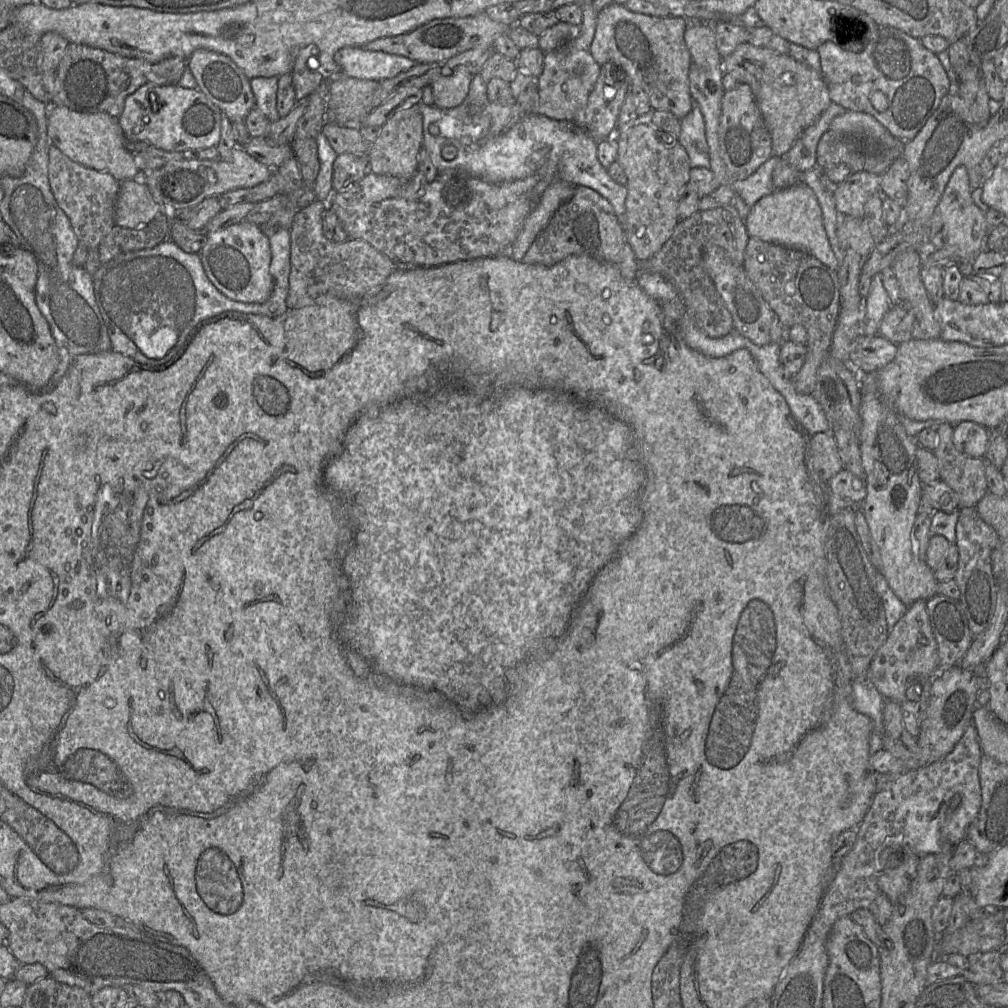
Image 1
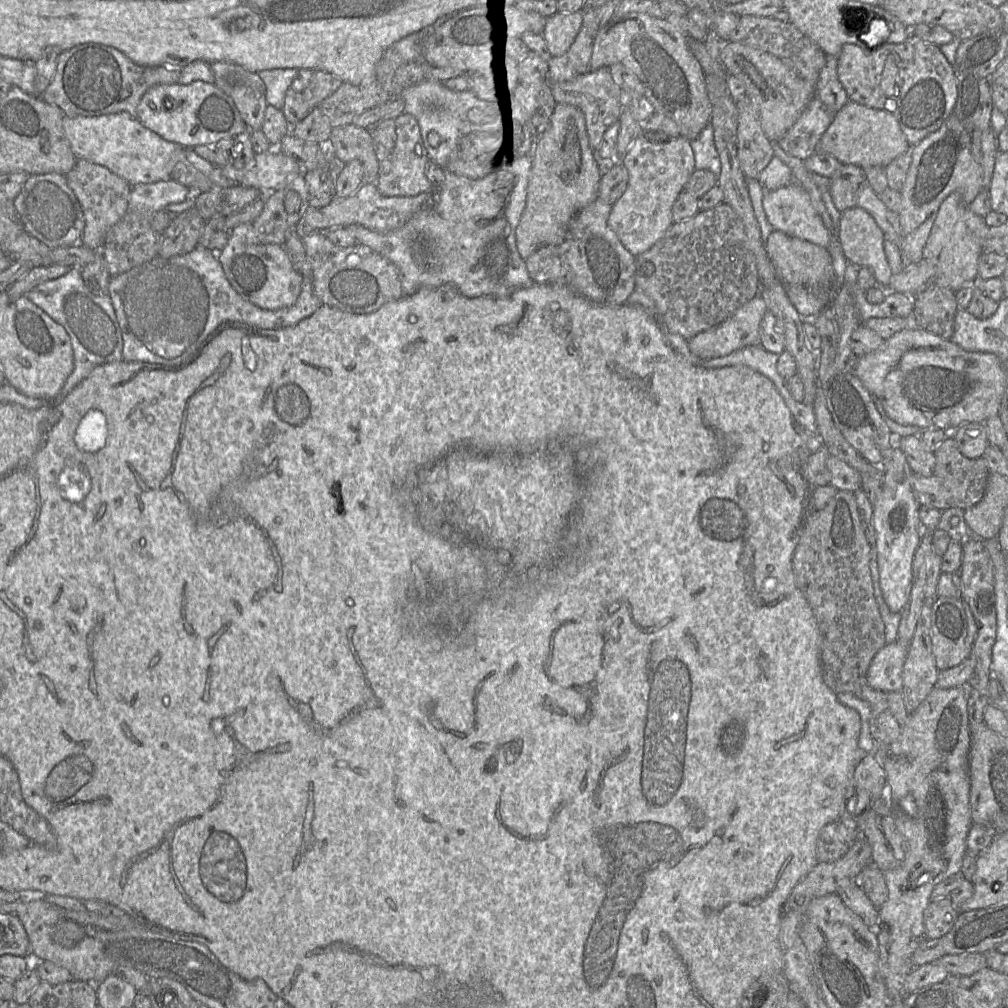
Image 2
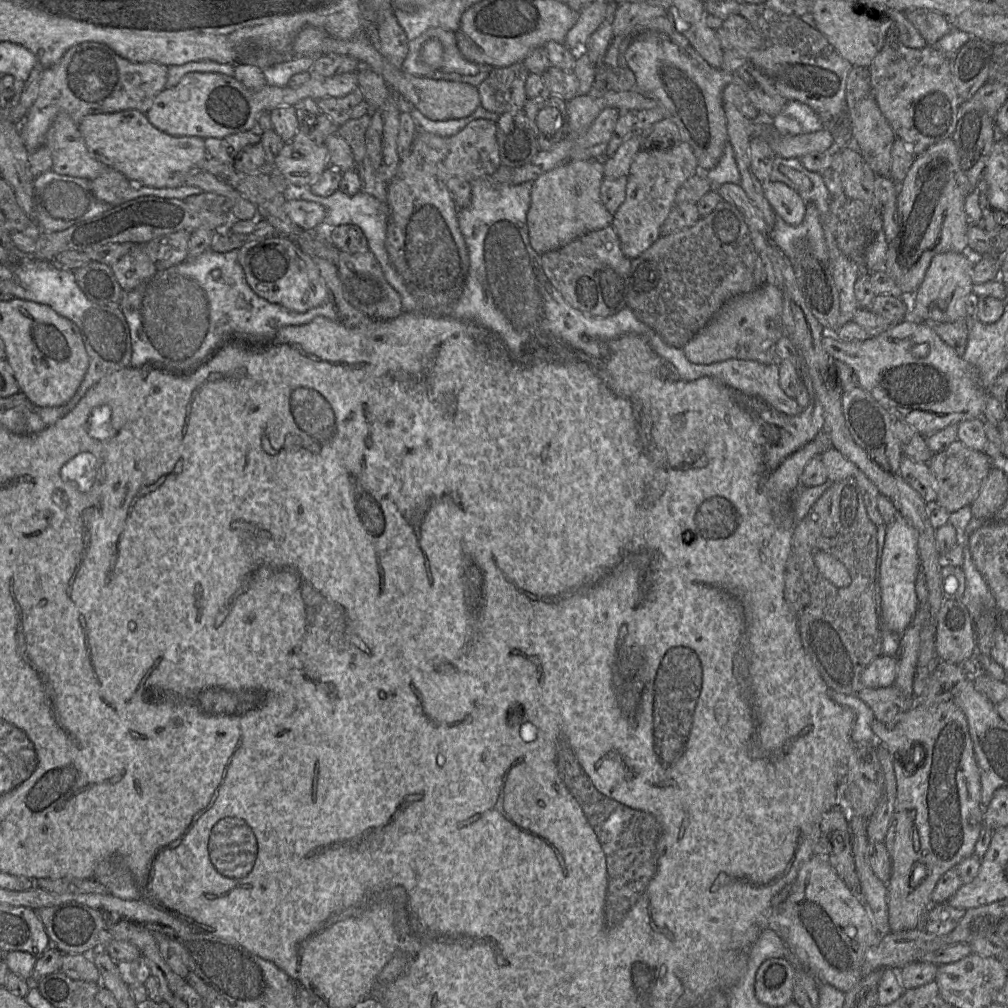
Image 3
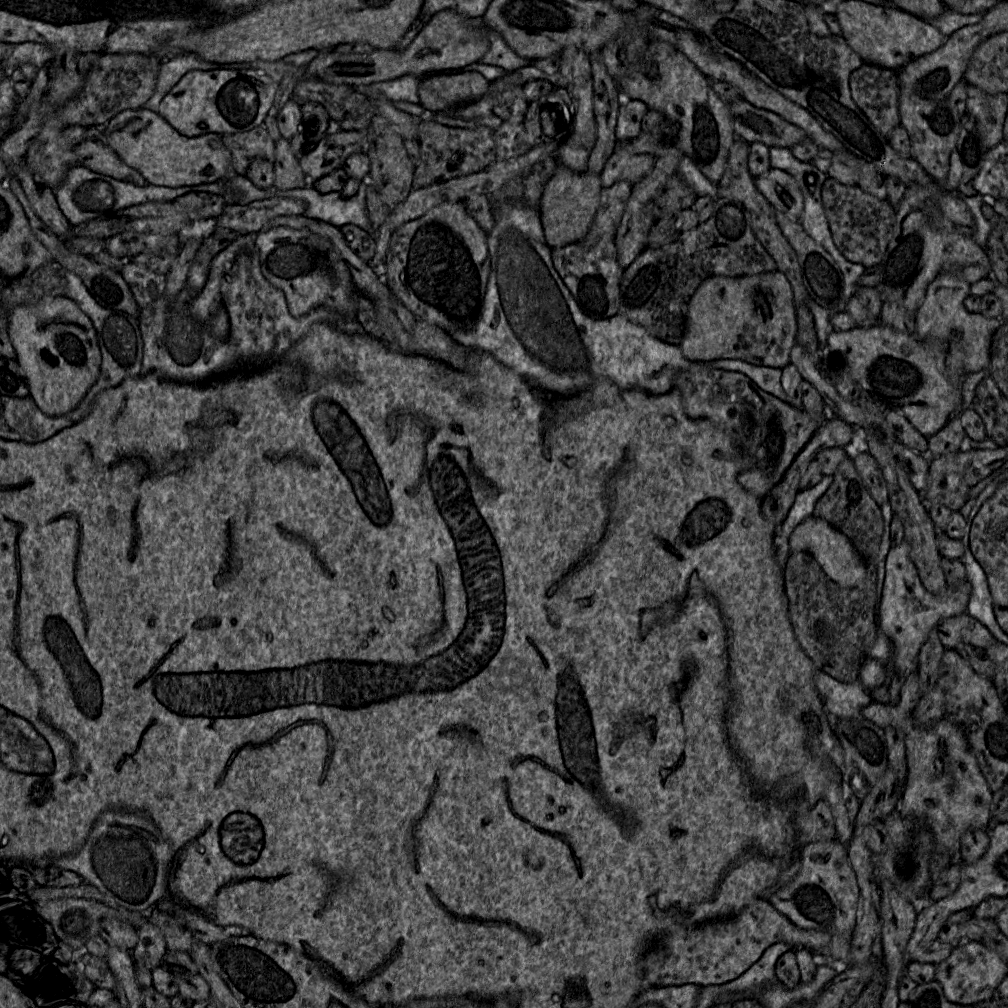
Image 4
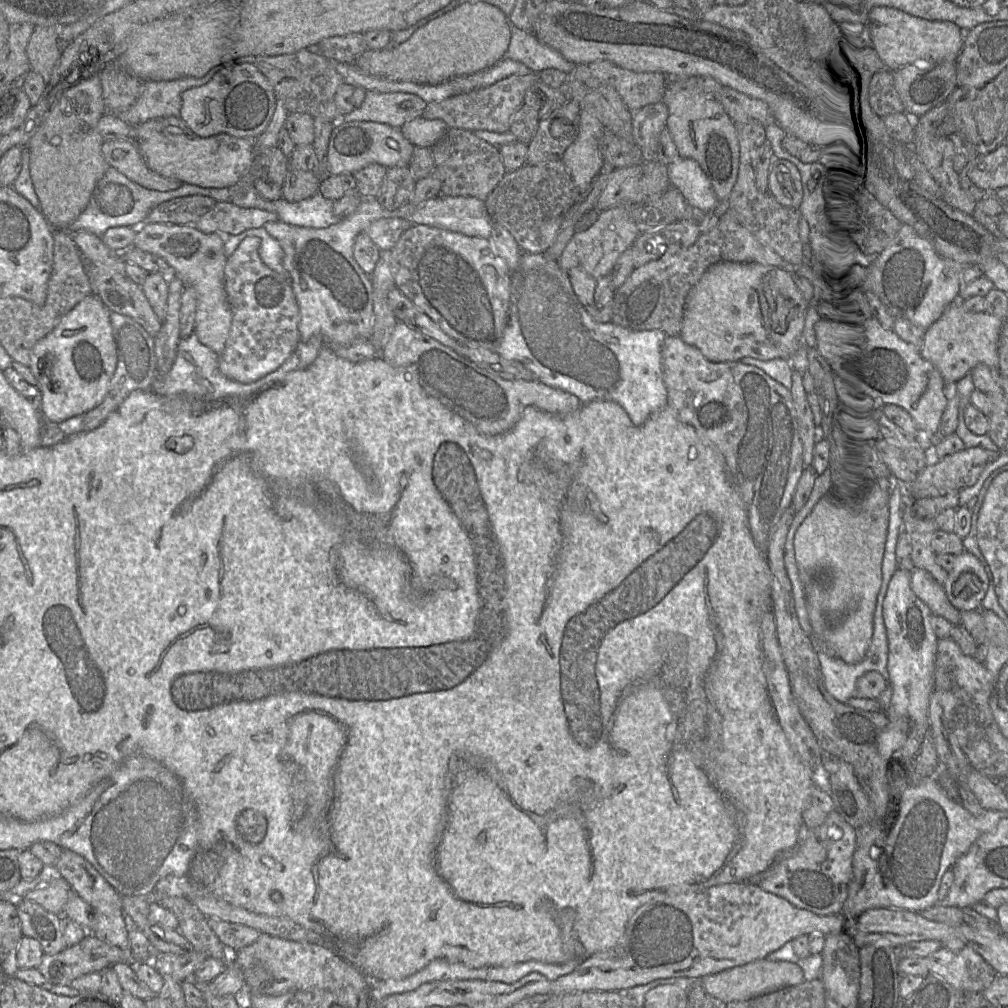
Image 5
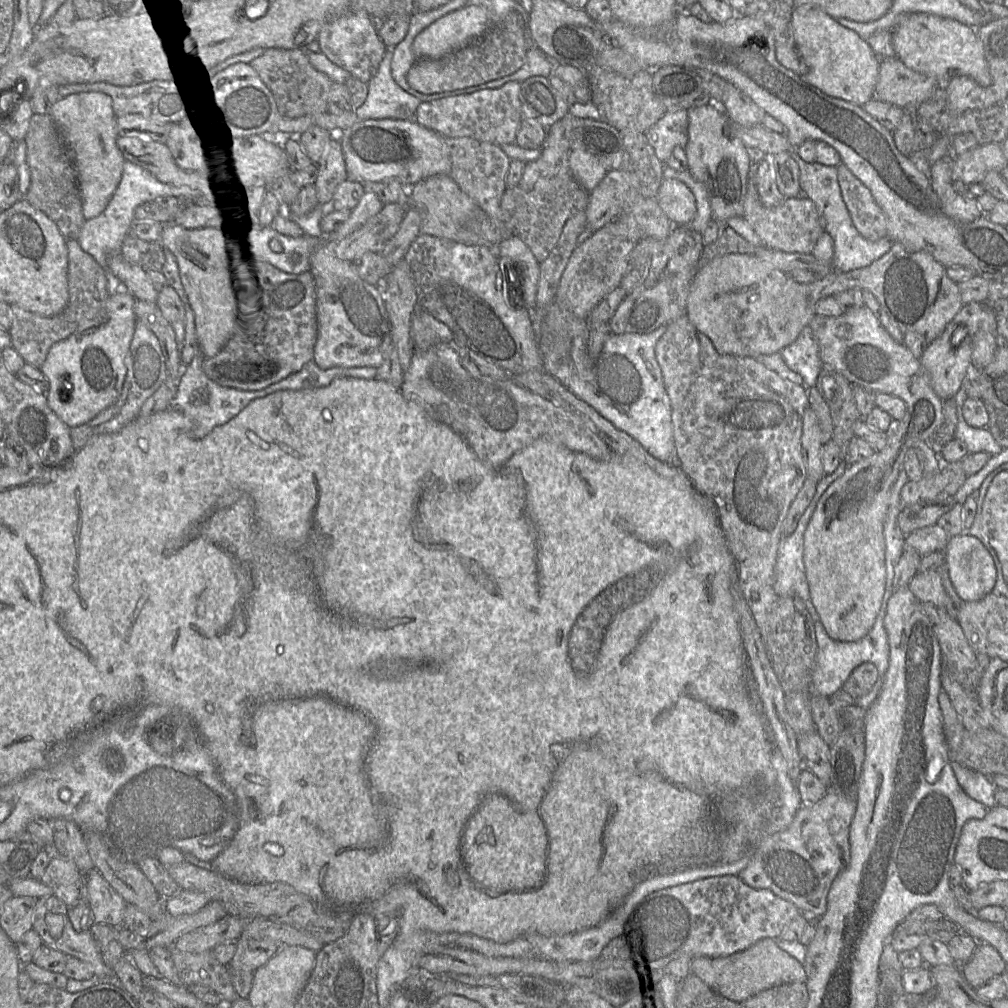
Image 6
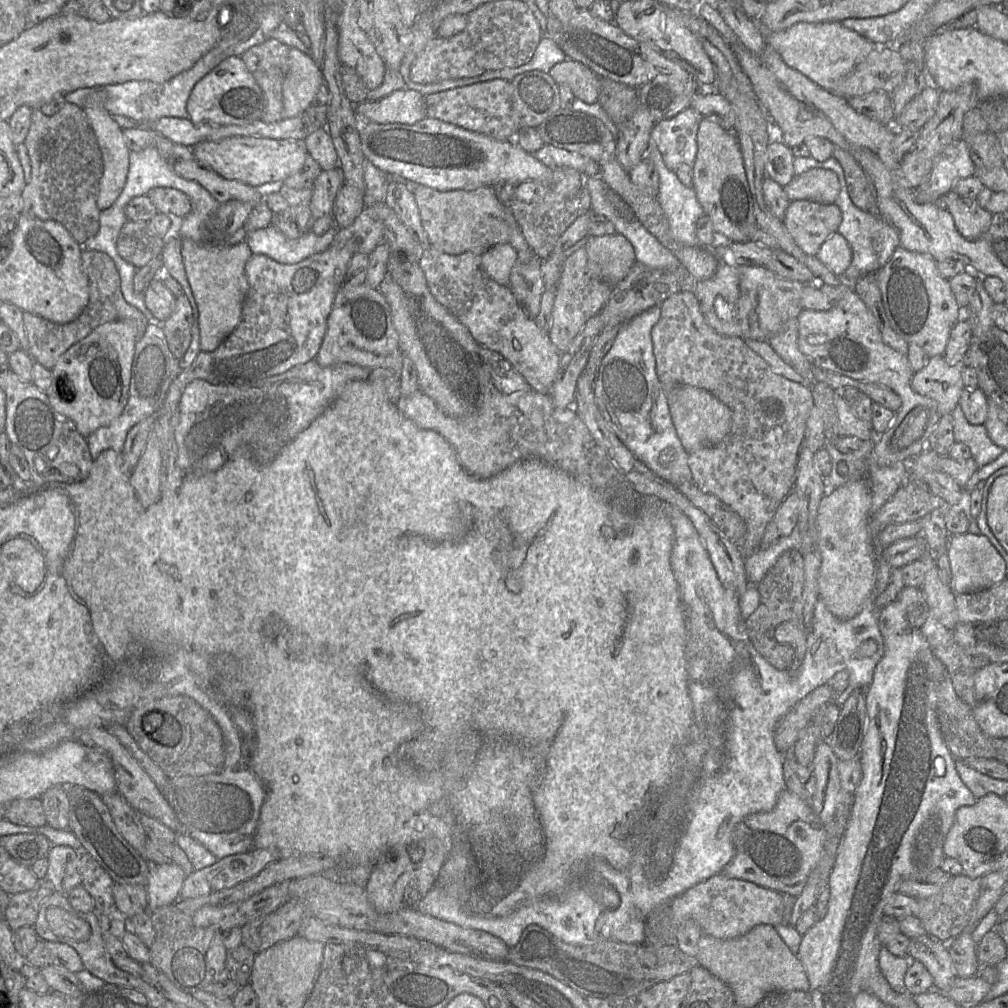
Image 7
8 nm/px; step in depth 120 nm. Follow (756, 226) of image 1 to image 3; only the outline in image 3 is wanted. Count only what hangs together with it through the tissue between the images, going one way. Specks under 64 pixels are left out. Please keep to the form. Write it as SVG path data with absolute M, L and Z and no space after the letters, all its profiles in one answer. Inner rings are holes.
M762 182L765 198L777 218L791 226L799 226L805 217L806 204L797 192L783 182Z

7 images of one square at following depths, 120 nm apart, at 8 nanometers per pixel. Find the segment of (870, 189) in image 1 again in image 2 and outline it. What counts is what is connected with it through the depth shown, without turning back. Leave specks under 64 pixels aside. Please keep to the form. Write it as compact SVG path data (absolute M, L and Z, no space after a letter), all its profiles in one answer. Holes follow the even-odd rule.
M842 164L829 178L829 193L836 209L844 212L858 207L860 188L866 183L865 171L856 165Z

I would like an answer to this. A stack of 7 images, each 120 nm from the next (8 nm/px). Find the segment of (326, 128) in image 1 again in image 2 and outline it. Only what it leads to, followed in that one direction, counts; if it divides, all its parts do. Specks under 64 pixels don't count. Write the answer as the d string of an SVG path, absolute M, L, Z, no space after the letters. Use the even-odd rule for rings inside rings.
M354 123L333 127L329 141L338 159L344 163L358 160L364 170L365 182L376 182L380 161L369 129Z

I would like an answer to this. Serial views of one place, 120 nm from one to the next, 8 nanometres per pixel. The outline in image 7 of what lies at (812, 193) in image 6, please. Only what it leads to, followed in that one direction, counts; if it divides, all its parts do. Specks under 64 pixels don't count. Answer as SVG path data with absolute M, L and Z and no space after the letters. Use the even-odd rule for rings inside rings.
M812 156L810 157L794 157L793 167L795 176L802 174L812 168L824 168L832 170L836 173L839 183L840 191L835 201L839 206L842 214L842 221L837 229L849 243L852 251L852 261L845 273L840 277L841 283L854 284L855 281L862 275L871 272L877 272L881 269L891 258L894 251L900 246L900 238L897 230L890 224L885 222L878 214L871 214L858 208L851 200L844 171L840 163L833 156L824 162L817 161Z

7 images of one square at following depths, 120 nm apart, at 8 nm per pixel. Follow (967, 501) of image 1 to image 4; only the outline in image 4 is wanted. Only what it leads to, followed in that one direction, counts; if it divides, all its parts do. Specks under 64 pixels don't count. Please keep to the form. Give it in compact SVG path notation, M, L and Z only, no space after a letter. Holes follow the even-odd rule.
M947 453L929 460L928 482L921 493L926 504L941 504L953 512L967 502L970 487L959 472L957 453Z

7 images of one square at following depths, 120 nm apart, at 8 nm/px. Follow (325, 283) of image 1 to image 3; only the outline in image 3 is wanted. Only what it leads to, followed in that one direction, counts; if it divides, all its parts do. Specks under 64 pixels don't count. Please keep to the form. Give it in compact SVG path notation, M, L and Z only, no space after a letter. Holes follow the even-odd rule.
M370 250L356 254L340 251L337 269L342 285L343 296L357 310L375 320L392 320L405 312L399 293L388 283L379 262Z

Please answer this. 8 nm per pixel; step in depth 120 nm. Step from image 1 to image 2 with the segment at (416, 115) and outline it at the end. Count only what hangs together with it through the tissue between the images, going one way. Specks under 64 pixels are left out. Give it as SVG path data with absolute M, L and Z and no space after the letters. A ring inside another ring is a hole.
M402 112L394 118L396 142L389 154L380 161L376 185L384 196L412 197L422 193L432 193L435 189L426 174L429 156L423 145L423 139L416 118Z

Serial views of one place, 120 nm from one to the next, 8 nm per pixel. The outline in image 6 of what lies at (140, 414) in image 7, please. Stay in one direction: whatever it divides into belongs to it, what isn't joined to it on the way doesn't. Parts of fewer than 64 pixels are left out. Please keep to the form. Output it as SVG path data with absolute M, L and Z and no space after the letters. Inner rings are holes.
M138 320L125 358L125 365L127 371L117 400L90 421L70 428L71 441L76 450L84 447L93 436L115 433L129 424L137 417L145 401L161 386L166 378L166 364L160 343L156 335Z

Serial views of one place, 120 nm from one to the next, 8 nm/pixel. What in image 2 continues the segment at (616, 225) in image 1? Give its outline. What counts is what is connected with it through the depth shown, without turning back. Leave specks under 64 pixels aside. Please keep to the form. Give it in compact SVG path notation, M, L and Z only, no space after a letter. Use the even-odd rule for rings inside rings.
M600 198L578 211L566 238L559 244L538 248L527 259L526 268L534 283L561 283L585 298L602 305L629 303L635 287L637 256L634 256L609 227L611 204Z

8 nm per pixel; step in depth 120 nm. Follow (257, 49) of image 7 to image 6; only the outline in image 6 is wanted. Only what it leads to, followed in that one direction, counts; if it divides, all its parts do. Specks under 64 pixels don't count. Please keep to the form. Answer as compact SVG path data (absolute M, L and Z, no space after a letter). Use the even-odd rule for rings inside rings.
M269 48L249 64L272 92L282 116L298 118L327 111L333 81L310 63L302 49Z

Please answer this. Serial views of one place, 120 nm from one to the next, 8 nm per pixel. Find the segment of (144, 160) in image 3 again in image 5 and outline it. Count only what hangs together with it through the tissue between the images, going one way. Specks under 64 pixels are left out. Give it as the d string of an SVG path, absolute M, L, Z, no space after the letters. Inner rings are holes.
M179 116L152 118L134 128L134 140L148 167L166 178L201 187L231 187L249 171L254 139L229 134L199 137Z

